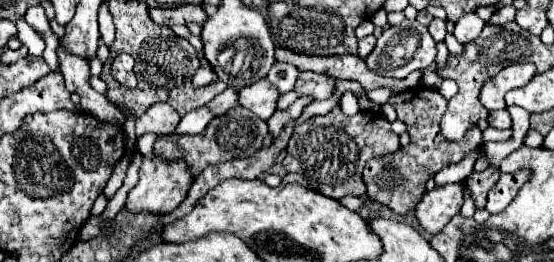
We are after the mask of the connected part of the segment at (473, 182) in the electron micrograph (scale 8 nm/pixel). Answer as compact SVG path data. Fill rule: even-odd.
M488 167L486 171L482 173L472 173L468 179L466 179L466 187L470 191L470 197L474 199L476 203L476 209L484 209L486 207L486 197L488 197L488 191L496 185L496 181L500 179L500 171Z

